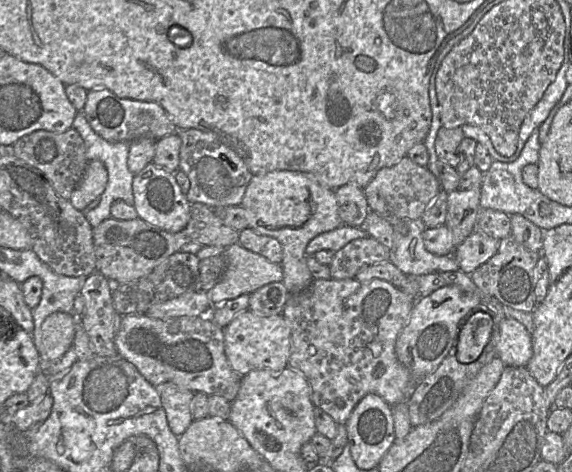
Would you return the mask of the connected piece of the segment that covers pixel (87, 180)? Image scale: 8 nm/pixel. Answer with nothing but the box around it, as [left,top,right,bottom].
[70,160,108,211]

